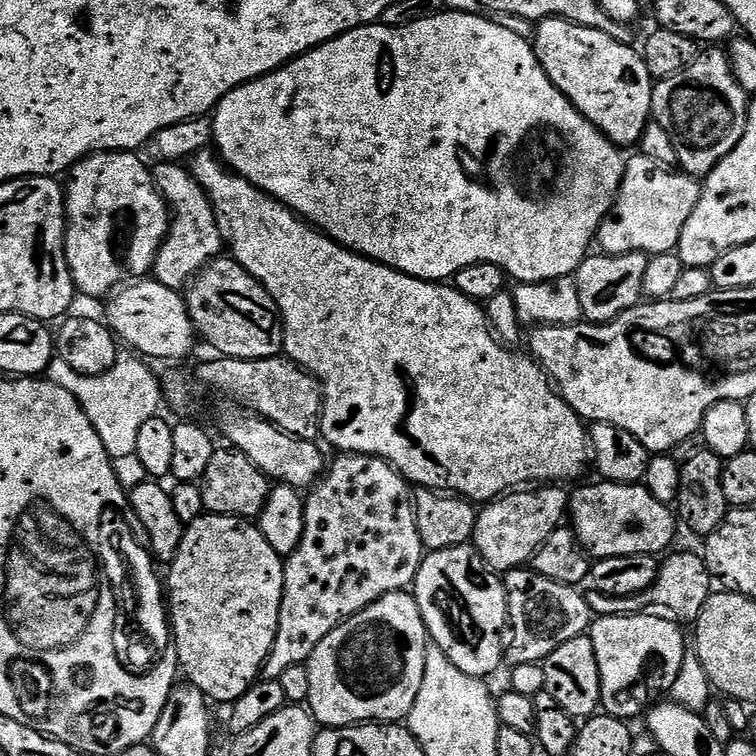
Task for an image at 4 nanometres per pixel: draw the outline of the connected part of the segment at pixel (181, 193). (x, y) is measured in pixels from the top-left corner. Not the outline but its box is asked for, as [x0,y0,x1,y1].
[151,162,225,289]

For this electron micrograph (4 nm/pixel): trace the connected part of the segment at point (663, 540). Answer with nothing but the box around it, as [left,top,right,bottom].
[570,483,678,560]

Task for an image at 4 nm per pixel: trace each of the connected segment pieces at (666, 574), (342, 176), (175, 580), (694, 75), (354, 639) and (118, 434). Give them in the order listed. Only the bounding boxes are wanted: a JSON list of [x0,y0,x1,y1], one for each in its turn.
[[587,551,714,626],[212,10,626,284],[166,514,284,706],[652,46,750,178],[306,591,429,728],[46,354,162,460]]

